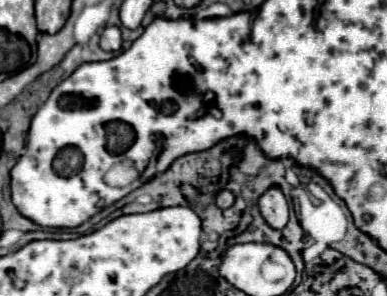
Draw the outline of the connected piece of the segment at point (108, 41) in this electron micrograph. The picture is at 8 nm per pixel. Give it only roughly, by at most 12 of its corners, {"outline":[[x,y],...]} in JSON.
{"outline":[[119,27],[103,29],[101,49],[119,51],[121,31]]}

